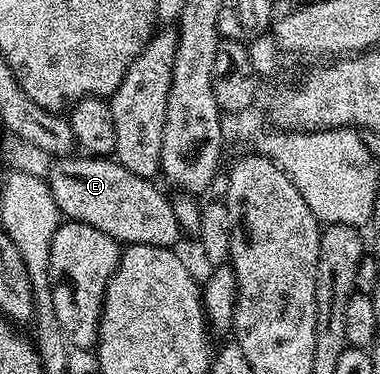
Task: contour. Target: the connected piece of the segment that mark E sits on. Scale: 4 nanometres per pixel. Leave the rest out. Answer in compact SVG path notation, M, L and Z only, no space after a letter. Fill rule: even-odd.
M74 152L52 159L53 167L47 173L49 191L55 200L57 209L66 219L91 224L91 228L99 228L99 232L107 232L119 244L152 244L152 246L176 247L177 237L182 237L179 220L175 218L170 195L164 194L156 185L156 181L135 176L135 172L127 172L121 163L109 156L94 156L84 152Z

